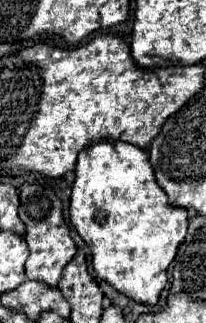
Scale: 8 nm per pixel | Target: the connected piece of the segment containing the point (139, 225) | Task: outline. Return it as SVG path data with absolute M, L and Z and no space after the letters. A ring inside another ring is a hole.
M95 142L87 146L79 154L75 166L69 222L91 248L97 278L135 302L147 306L159 304L159 294L167 284L167 268L187 234L187 212L171 208L167 194L155 182L145 150L139 150L137 146L127 146L125 142Z

